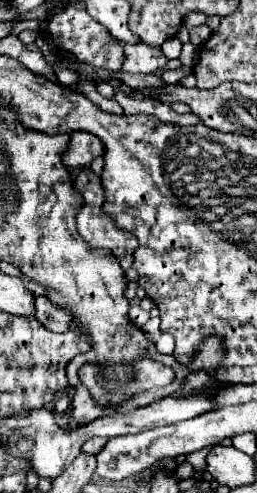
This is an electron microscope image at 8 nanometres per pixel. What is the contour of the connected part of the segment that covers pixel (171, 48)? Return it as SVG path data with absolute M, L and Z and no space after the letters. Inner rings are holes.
M176 36L170 38L170 40L166 40L166 44L162 44L162 52L164 52L164 56L166 56L168 60L178 58L178 56L180 56L180 50L182 50L182 42L180 42Z

